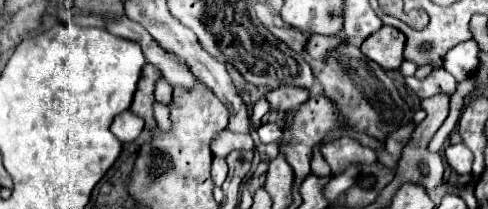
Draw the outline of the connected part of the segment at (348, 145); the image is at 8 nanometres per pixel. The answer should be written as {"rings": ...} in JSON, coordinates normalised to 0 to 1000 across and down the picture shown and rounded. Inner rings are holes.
{"rings":[[[701,651],[689,670],[689,699],[656,699],[656,727],[664,746],[664,766],[676,785],[680,833],[705,823],[721,775],[742,775],[742,785],[766,785],[770,727],[762,727],[758,708],[746,708],[738,689],[730,689],[730,670]]]}

